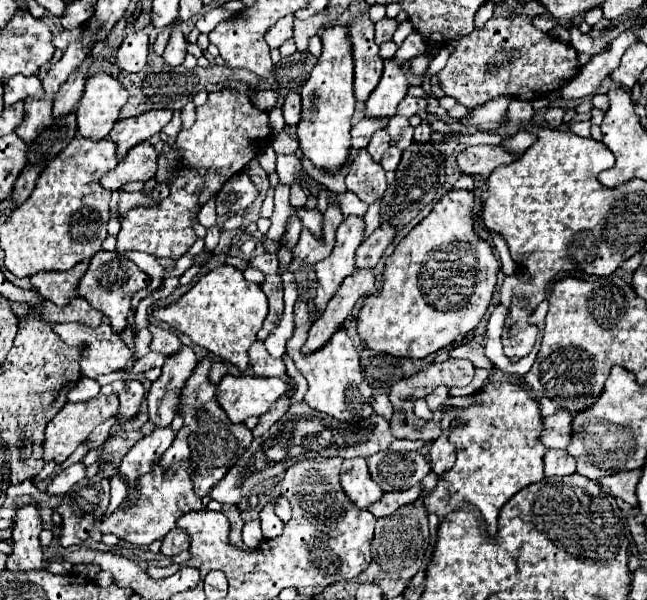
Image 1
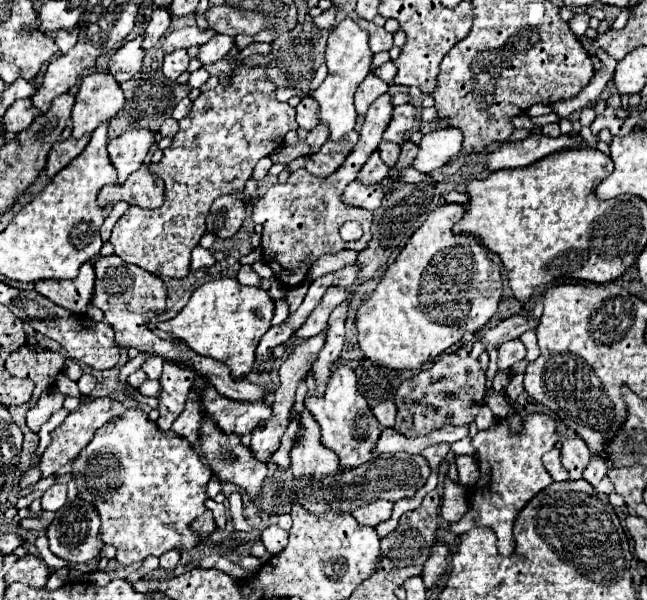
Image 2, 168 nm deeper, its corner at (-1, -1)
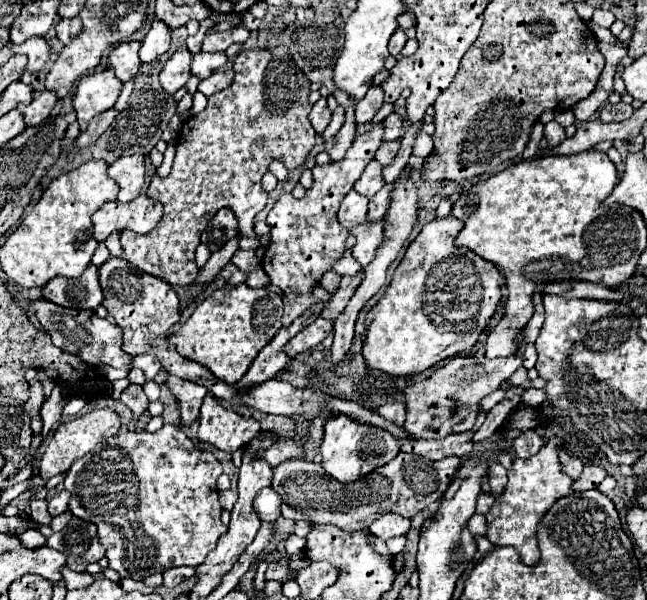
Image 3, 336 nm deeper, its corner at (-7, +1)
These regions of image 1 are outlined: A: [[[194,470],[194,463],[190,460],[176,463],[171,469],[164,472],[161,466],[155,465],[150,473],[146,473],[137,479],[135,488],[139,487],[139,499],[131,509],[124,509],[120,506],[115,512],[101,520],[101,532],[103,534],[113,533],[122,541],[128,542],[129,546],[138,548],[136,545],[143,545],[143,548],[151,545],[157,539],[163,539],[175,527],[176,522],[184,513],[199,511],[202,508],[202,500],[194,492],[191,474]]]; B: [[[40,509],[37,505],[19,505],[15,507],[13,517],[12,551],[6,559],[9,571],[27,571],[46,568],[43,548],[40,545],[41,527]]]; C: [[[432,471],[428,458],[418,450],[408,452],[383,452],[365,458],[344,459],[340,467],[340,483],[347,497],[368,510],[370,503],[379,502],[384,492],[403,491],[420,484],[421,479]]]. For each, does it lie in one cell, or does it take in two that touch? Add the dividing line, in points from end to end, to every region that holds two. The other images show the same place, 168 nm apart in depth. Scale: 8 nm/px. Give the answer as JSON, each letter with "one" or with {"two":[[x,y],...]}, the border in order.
{"A":"one","B":"one","C":{"two":[[366,460],[371,478],[383,492]]}}

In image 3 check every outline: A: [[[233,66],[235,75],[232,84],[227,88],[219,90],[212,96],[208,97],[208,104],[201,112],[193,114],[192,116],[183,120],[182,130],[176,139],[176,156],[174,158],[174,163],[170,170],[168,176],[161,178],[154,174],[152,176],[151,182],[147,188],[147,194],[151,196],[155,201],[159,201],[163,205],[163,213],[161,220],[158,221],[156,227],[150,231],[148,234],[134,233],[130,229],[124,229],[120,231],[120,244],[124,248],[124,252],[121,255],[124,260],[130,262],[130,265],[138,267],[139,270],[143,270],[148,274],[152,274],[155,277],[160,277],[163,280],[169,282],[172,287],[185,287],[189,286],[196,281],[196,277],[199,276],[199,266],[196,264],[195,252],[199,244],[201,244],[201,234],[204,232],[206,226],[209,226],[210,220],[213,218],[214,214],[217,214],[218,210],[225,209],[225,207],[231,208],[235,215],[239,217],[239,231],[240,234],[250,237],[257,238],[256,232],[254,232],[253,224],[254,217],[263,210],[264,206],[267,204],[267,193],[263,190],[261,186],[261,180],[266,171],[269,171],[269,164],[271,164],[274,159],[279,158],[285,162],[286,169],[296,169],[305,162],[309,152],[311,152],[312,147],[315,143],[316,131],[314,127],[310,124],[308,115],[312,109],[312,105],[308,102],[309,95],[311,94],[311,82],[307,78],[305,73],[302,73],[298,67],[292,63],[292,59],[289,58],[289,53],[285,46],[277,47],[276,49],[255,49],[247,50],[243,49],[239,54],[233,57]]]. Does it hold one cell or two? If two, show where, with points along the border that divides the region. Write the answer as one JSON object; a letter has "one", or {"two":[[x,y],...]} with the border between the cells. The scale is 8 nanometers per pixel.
{"A":"one"}

